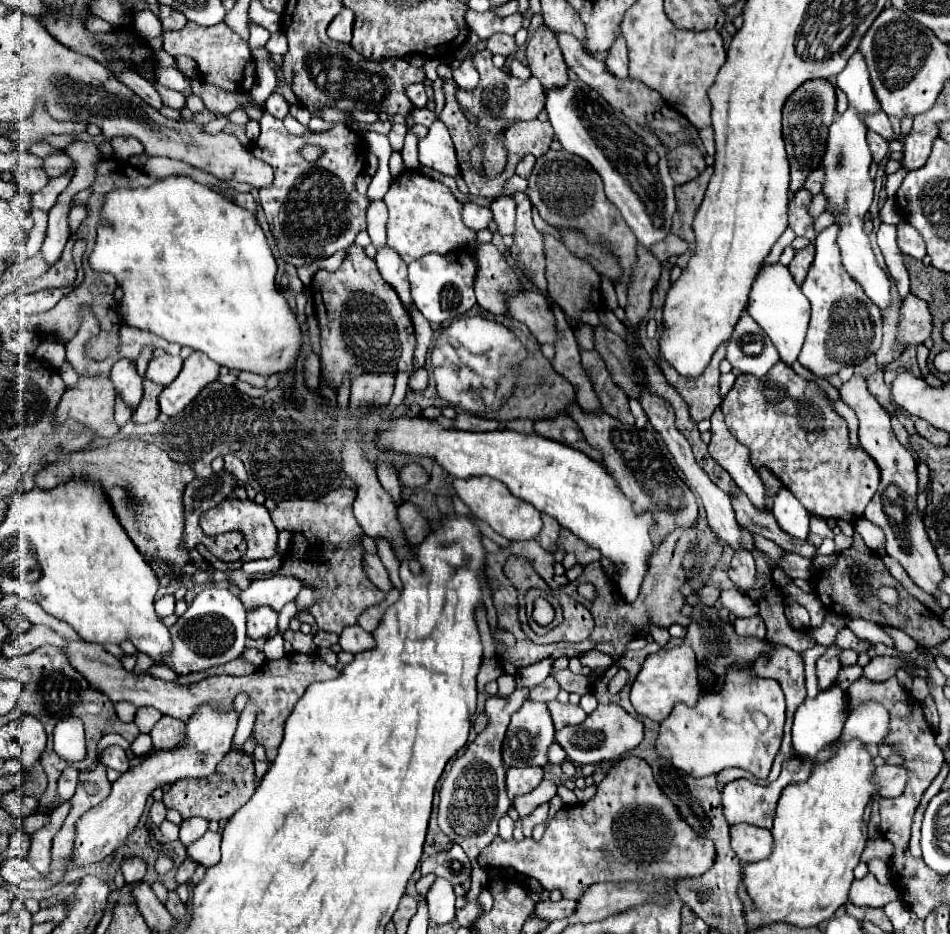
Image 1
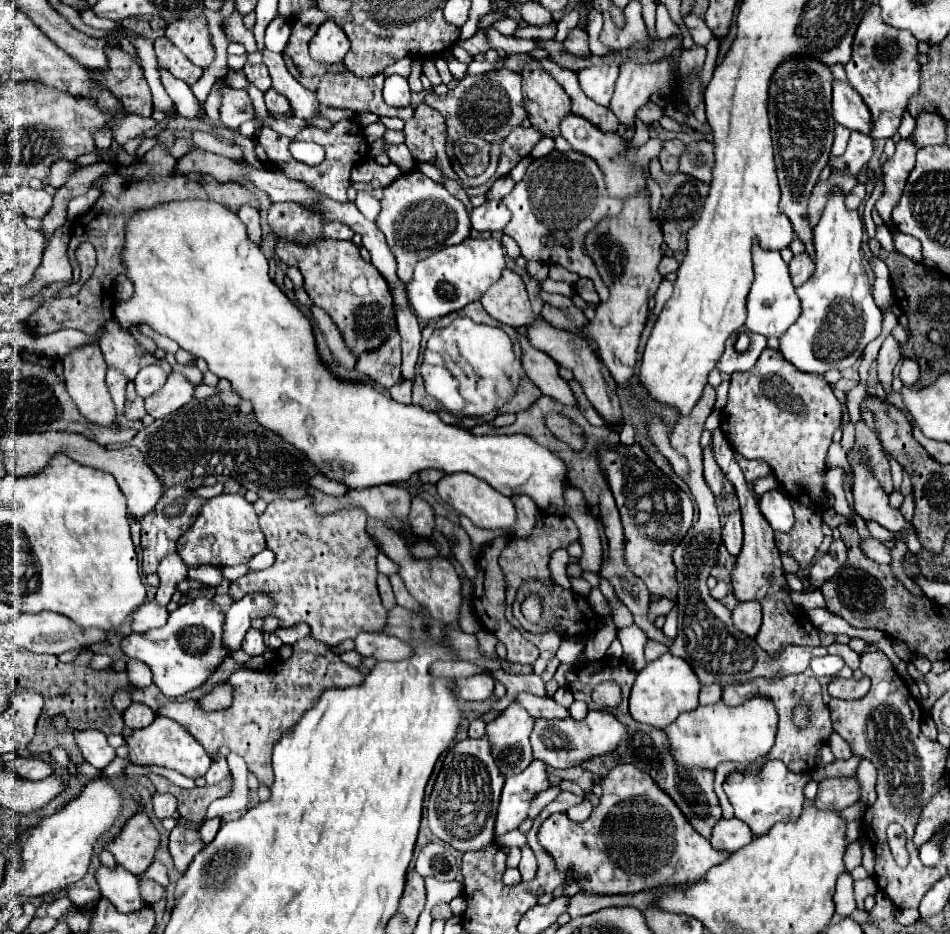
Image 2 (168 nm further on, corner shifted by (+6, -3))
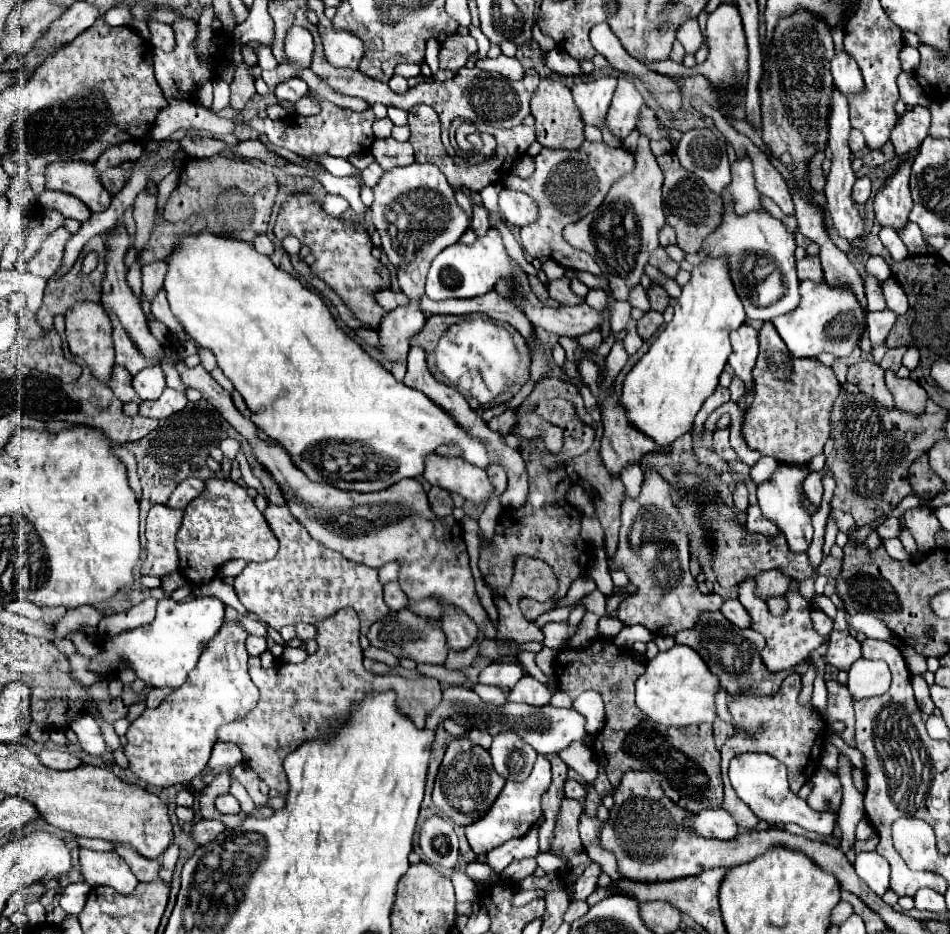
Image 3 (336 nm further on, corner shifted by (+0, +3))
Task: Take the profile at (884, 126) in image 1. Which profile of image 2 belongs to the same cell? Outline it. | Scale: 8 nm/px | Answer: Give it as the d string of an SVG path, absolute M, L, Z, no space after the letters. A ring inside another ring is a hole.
M832 81L832 115L836 123L848 127L850 131L866 135L870 131L870 111L848 81Z

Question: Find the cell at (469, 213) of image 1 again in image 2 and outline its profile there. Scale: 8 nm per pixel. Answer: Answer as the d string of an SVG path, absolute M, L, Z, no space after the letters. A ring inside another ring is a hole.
M488 199L484 205L476 207L470 217L472 227L478 231L502 231L510 219L512 213L508 211L508 207L504 207L504 203L496 199Z

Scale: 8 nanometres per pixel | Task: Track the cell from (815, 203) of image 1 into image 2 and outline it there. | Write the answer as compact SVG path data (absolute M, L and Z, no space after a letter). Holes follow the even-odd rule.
M852 131L850 135L850 141L848 141L848 149L844 155L840 157L830 157L830 167L840 167L840 169L848 169L850 173L858 173L860 169L866 167L866 163L870 161L874 153L874 147L872 147L872 139L864 133L858 133L858 131Z

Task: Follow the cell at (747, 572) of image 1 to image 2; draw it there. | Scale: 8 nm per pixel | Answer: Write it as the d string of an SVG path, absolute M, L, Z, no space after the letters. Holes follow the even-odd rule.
M732 511L726 519L726 525L722 527L722 543L732 555L740 553L742 547L742 517L740 511Z

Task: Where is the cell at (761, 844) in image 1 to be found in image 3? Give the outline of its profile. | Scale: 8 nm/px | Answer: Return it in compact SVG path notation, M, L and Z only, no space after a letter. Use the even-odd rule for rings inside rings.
M706 809L704 813L696 813L688 821L688 825L696 829L700 835L716 839L734 839L740 833L732 815L724 809Z

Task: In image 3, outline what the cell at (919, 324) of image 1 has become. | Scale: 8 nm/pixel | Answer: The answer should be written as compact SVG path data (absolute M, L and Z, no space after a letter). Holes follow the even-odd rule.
M886 369L886 387L894 395L894 403L900 411L910 411L916 415L924 413L928 395L916 381L904 381L896 377L896 371Z

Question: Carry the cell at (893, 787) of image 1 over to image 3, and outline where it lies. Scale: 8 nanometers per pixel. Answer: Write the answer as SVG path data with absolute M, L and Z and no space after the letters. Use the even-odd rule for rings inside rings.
M820 767L812 777L814 789L806 799L808 805L816 811L832 811L838 813L842 801L842 783L834 773L828 773L826 767Z

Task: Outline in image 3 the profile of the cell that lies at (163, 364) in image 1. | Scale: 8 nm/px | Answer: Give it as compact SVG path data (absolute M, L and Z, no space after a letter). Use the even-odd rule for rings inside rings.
M152 365L152 367L142 369L134 377L132 385L142 401L152 401L152 399L158 399L162 391L166 389L166 375L160 365Z

